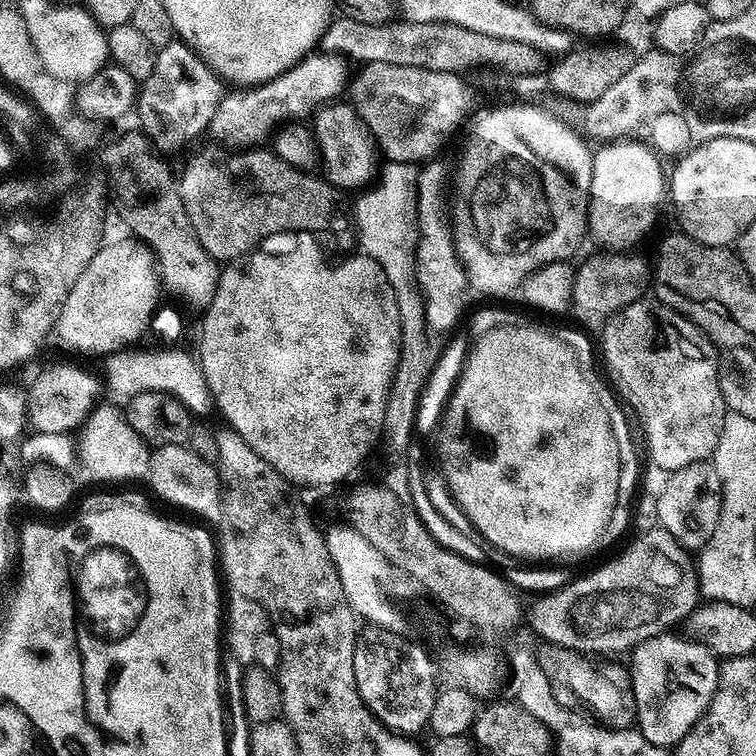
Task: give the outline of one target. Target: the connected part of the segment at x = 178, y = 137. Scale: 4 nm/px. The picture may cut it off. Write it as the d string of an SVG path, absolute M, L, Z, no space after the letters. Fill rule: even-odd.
M173 38L157 51L156 65L154 70L150 70L150 78L139 85L134 112L140 115L139 127L157 153L180 152L191 140L207 133L214 110L218 110L220 99L225 94L216 73L203 64L196 51L183 40Z

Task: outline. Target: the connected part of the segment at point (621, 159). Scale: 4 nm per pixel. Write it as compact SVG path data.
M636 141L608 142L593 151L587 235L594 243L601 244L601 249L613 253L632 250L651 230L656 211L666 200L666 168L664 172L660 163L657 153Z

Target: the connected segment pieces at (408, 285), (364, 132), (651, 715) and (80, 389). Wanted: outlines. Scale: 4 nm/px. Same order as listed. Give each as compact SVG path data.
M383 165L378 179L367 190L361 191L354 208L354 228L360 231L363 255L368 256L386 274L396 295L400 311L400 346L411 346L416 335L426 331L424 297L416 287L416 177L417 165Z
M348 102L325 104L314 114L315 120L314 131L316 142L320 145L322 172L328 183L337 190L345 190L344 188L367 189L373 183L378 172L378 164L376 168L378 149L366 122L362 122L362 118Z
M661 634L631 649L632 689L636 703L635 727L654 746L672 750L710 706L718 686L720 664L706 646L683 635Z
M56 364L53 368L38 373L32 384L27 385L28 424L31 431L42 434L75 433L101 399L102 384L97 377L96 380L86 369L75 368L72 364Z

